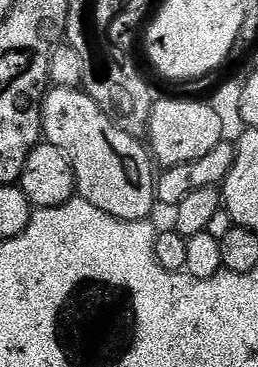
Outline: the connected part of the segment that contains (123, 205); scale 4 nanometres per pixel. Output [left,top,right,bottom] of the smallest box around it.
[42,87,156,221]

